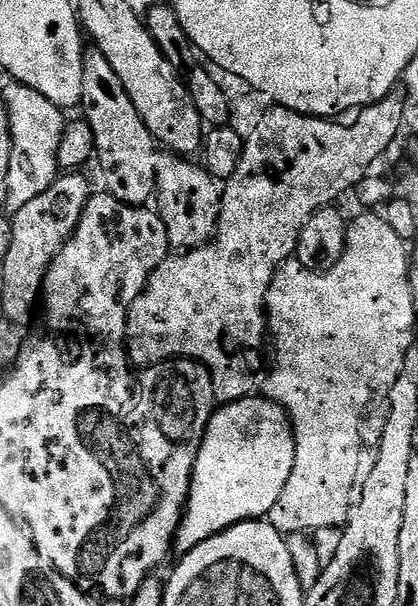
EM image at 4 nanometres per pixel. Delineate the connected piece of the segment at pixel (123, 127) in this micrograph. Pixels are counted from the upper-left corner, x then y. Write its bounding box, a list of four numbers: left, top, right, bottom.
[58,77,159,207]

